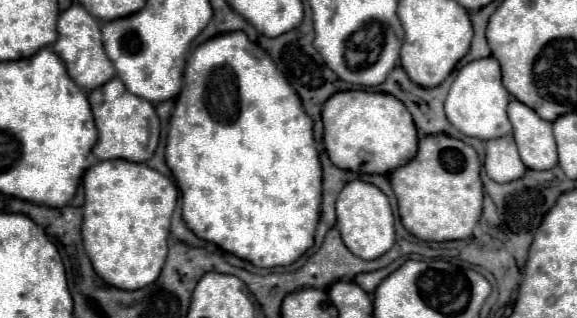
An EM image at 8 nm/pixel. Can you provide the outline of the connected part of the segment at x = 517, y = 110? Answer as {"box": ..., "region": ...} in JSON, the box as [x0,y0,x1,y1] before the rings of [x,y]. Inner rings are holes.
{"box":[507,100,557,170],"region":[[[511,100],[507,112],[523,164],[531,170],[553,168],[557,164],[557,148],[551,132],[553,124],[535,116],[535,110],[519,104],[519,100]]]}

